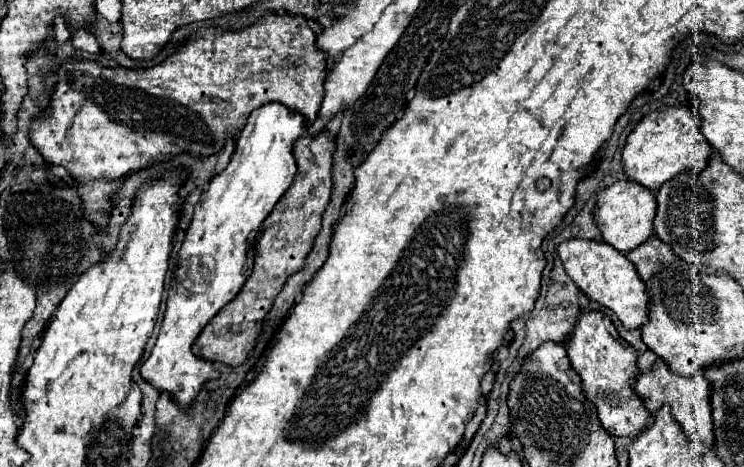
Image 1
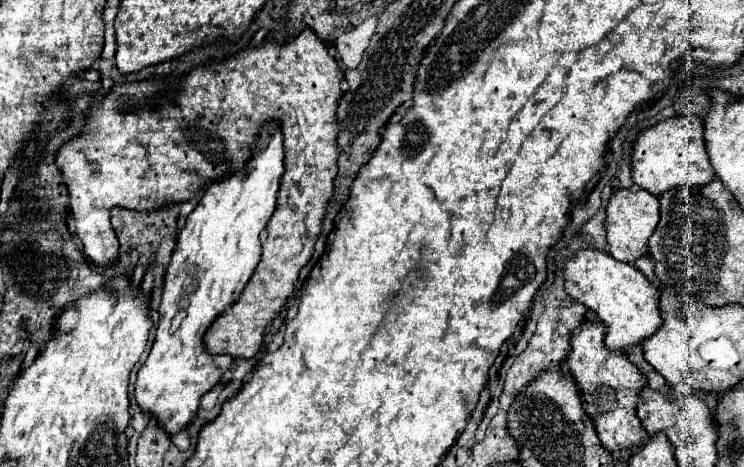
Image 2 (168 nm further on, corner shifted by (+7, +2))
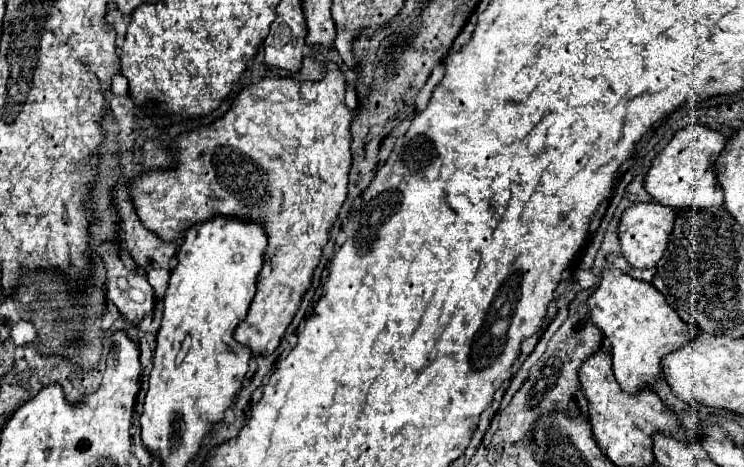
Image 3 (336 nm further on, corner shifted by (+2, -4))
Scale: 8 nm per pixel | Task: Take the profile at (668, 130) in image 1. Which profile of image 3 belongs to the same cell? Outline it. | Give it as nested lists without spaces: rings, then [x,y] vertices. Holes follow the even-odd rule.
[[[692,124],[688,128],[682,128],[674,134],[674,138],[668,142],[668,146],[656,154],[652,160],[652,166],[644,178],[644,188],[646,192],[660,202],[662,206],[670,208],[686,208],[686,206],[696,206],[696,208],[710,208],[710,206],[720,206],[722,204],[722,188],[716,180],[714,172],[714,162],[718,154],[724,148],[726,138],[702,124]]]

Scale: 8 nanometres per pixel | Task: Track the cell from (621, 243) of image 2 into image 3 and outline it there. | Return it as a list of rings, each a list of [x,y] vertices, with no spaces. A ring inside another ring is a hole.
[[[638,202],[624,210],[618,226],[618,238],[622,246],[622,254],[634,268],[652,268],[662,258],[662,252],[666,250],[670,230],[674,226],[676,212],[668,206],[662,206],[658,202]]]

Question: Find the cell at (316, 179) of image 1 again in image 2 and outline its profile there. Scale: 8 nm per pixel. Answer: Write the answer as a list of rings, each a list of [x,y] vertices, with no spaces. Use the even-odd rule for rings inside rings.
[[[303,30],[293,42],[287,42],[287,44],[277,44],[277,42],[271,42],[271,40],[265,40],[263,44],[259,44],[259,48],[245,48],[243,52],[235,54],[231,60],[227,62],[213,62],[209,66],[197,66],[193,68],[181,82],[179,86],[183,86],[179,90],[181,96],[175,96],[175,98],[169,98],[167,94],[159,94],[155,98],[149,98],[149,100],[143,100],[143,88],[165,88],[165,84],[161,82],[155,82],[155,80],[145,80],[145,82],[139,82],[139,84],[133,84],[133,94],[123,96],[123,100],[117,100],[117,96],[105,96],[103,102],[99,104],[97,100],[93,100],[93,106],[91,106],[91,112],[89,112],[89,118],[87,118],[87,124],[85,124],[85,132],[79,136],[79,138],[73,138],[69,144],[65,144],[59,152],[57,152],[57,166],[61,168],[63,172],[63,180],[69,188],[69,198],[71,198],[71,212],[73,212],[73,218],[75,218],[75,228],[77,228],[77,236],[79,240],[83,242],[83,248],[85,248],[85,254],[95,262],[95,266],[109,266],[111,262],[117,260],[117,256],[113,258],[111,256],[111,224],[109,224],[109,210],[113,206],[123,206],[123,208],[129,208],[129,210],[139,210],[139,212],[149,212],[149,210],[157,210],[157,208],[165,208],[165,206],[173,206],[173,204],[181,204],[181,202],[187,202],[191,200],[201,188],[207,188],[211,182],[217,182],[217,180],[223,180],[225,176],[231,176],[231,174],[237,174],[245,168],[245,164],[249,162],[251,158],[251,148],[255,146],[257,142],[257,136],[263,128],[265,122],[281,122],[281,132],[283,132],[283,150],[285,150],[285,172],[281,176],[281,188],[279,188],[279,198],[277,198],[277,206],[275,206],[275,214],[269,220],[267,224],[267,238],[263,242],[263,256],[261,256],[261,262],[259,266],[255,268],[255,274],[251,276],[249,284],[245,286],[241,298],[233,304],[231,310],[227,310],[225,314],[221,314],[215,324],[207,330],[205,334],[205,344],[207,344],[207,350],[211,354],[229,354],[233,358],[251,358],[259,352],[259,348],[263,346],[263,334],[265,334],[265,328],[269,326],[271,320],[275,320],[281,312],[281,308],[285,306],[285,300],[291,296],[293,288],[295,288],[295,282],[299,278],[299,272],[301,268],[309,262],[311,254],[313,254],[313,246],[315,246],[315,240],[321,232],[321,222],[323,222],[323,216],[325,216],[325,210],[327,210],[327,204],[333,196],[333,180],[337,176],[337,158],[341,154],[341,148],[337,146],[337,104],[339,104],[339,98],[341,98],[341,80],[343,80],[343,70],[339,68],[339,64],[329,56],[325,44],[317,38],[317,34],[313,30]]]

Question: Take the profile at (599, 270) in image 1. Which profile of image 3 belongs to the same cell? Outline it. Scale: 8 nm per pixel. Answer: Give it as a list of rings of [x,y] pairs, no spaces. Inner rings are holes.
[[[602,270],[600,286],[586,300],[590,320],[612,342],[612,370],[626,392],[636,392],[642,384],[650,386],[662,372],[660,358],[672,350],[682,348],[692,336],[694,328],[684,324],[678,314],[662,300],[654,284],[636,280],[622,270]]]

